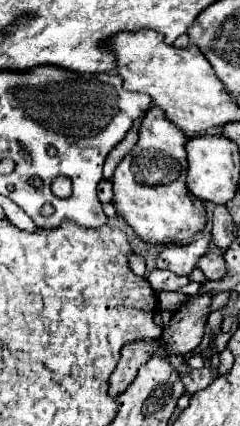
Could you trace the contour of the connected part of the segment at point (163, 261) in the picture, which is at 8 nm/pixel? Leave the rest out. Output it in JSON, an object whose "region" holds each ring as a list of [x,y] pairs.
{"region":[[[207,233],[207,235],[195,239],[195,241],[189,243],[189,245],[165,247],[165,249],[161,251],[161,255],[157,257],[157,267],[159,267],[159,269],[169,269],[169,271],[173,271],[175,275],[185,275],[185,277],[189,277],[191,271],[195,269],[195,263],[199,261],[199,257],[207,253],[209,241],[211,241],[211,235]]]}

